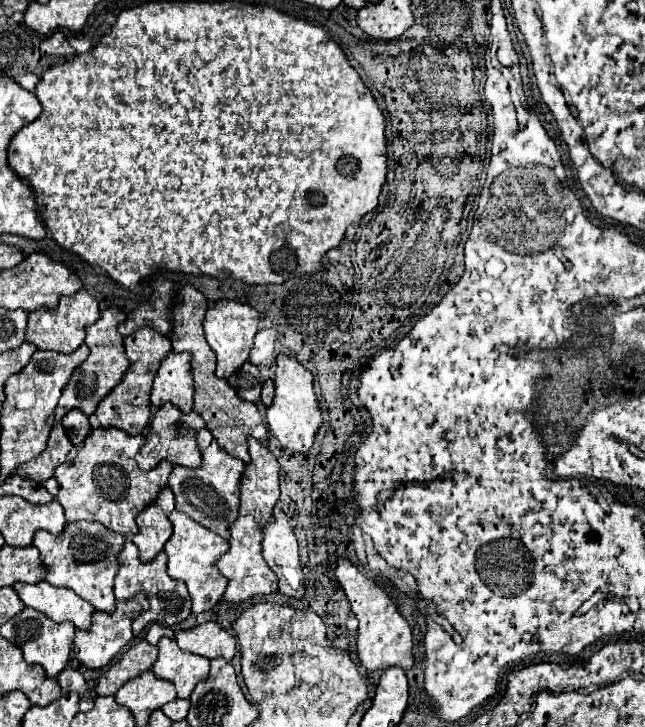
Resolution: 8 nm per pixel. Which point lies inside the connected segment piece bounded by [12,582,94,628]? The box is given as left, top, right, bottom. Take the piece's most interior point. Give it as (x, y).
(60, 604)

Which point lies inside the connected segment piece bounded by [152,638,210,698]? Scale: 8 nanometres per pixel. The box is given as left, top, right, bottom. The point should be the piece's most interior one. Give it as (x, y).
(184, 670)

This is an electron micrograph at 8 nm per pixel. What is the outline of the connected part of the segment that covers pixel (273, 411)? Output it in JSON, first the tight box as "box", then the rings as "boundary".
{"box":[266,354,322,452],"boundary":[[[278,354],[274,386],[274,402],[266,410],[266,422],[272,436],[278,438],[278,442],[292,452],[308,452],[314,444],[314,434],[322,422],[320,406],[312,388],[312,374],[296,358]]]}

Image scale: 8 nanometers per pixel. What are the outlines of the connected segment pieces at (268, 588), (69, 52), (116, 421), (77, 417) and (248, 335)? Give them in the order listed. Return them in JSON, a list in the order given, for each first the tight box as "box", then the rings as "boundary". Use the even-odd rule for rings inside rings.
[{"box":[218,436,280,602],"boundary":[[[249,436],[248,447],[250,462],[246,464],[246,470],[242,472],[242,486],[240,486],[240,510],[236,522],[230,526],[230,548],[226,554],[220,556],[218,568],[228,578],[228,586],[224,592],[224,602],[242,602],[258,594],[270,594],[278,590],[278,578],[274,570],[266,564],[262,558],[262,526],[270,522],[272,508],[278,502],[280,490],[278,490],[278,472],[280,466],[276,457],[268,448],[264,448],[260,442]]]},{"box":[40,32,76,56],"boundary":[[[54,32],[40,44],[42,54],[54,54],[54,56],[74,56],[76,50],[68,44],[66,36],[62,32]]]},{"box":[96,328,170,434],"boundary":[[[138,328],[134,334],[124,338],[126,358],[130,360],[130,366],[120,380],[120,384],[98,404],[96,416],[104,428],[120,428],[128,434],[142,434],[150,420],[150,390],[156,376],[156,370],[170,354],[170,338],[156,332],[154,328]]]},{"box":[62,410,90,446],"boundary":[[[70,410],[64,418],[62,418],[62,426],[68,434],[68,438],[72,440],[72,444],[80,446],[86,438],[86,434],[90,432],[90,424],[88,424],[88,416],[82,414],[80,410]]]},{"box":[204,298,260,378],"boundary":[[[224,298],[224,300],[218,300],[212,308],[208,308],[206,322],[204,322],[204,336],[210,348],[216,352],[216,358],[218,358],[216,376],[218,378],[228,378],[248,360],[254,334],[258,332],[258,318],[260,316],[252,306],[242,304],[238,300]]]}]

